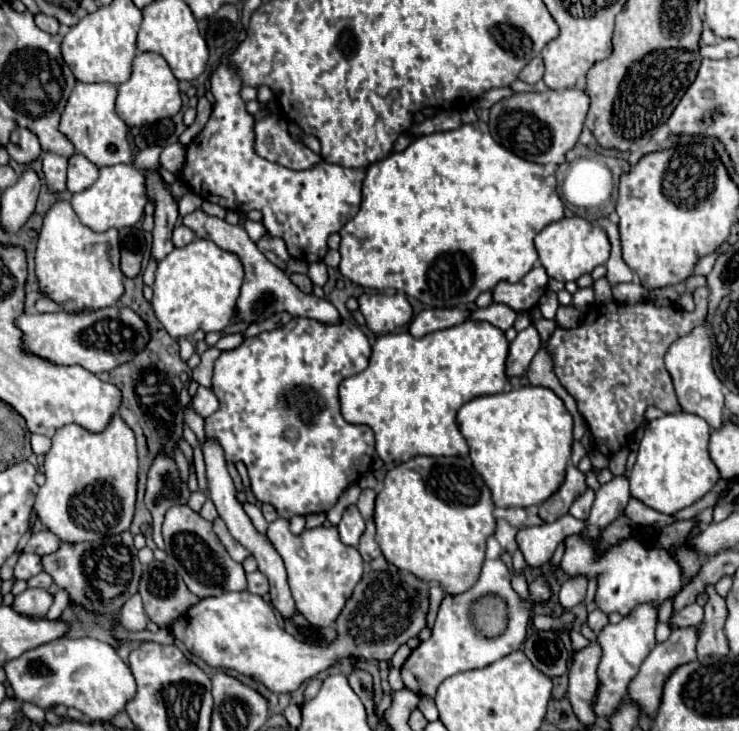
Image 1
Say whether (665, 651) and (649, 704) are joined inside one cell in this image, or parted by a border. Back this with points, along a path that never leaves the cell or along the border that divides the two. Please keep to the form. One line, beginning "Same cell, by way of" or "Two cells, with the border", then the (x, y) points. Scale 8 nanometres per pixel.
Same cell, by way of (651, 675)

